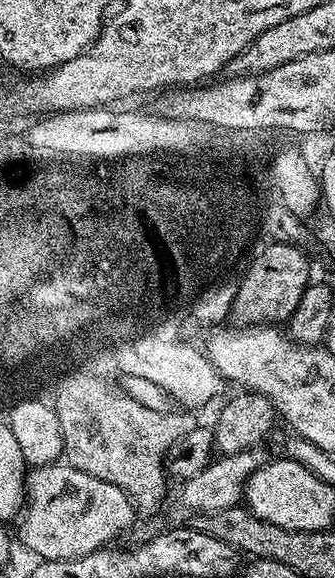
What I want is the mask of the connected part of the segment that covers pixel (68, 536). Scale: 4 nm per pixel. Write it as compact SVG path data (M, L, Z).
M52 465L49 467L33 467L27 473L27 497L25 506L21 512L19 523L19 535L17 531L17 539L23 542L23 547L27 551L32 551L39 561L69 561L70 559L80 559L94 551L102 551L114 541L118 535L123 535L137 520L137 512L133 504L129 501L129 497L121 489L117 489L117 485L109 485L109 481L97 481L97 477L89 477L89 473L81 473L77 469L66 465Z

